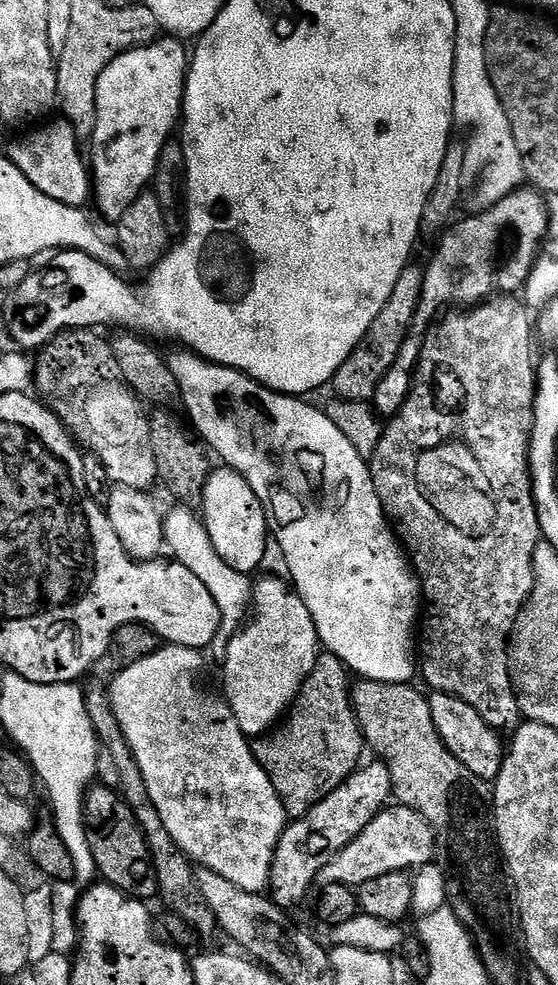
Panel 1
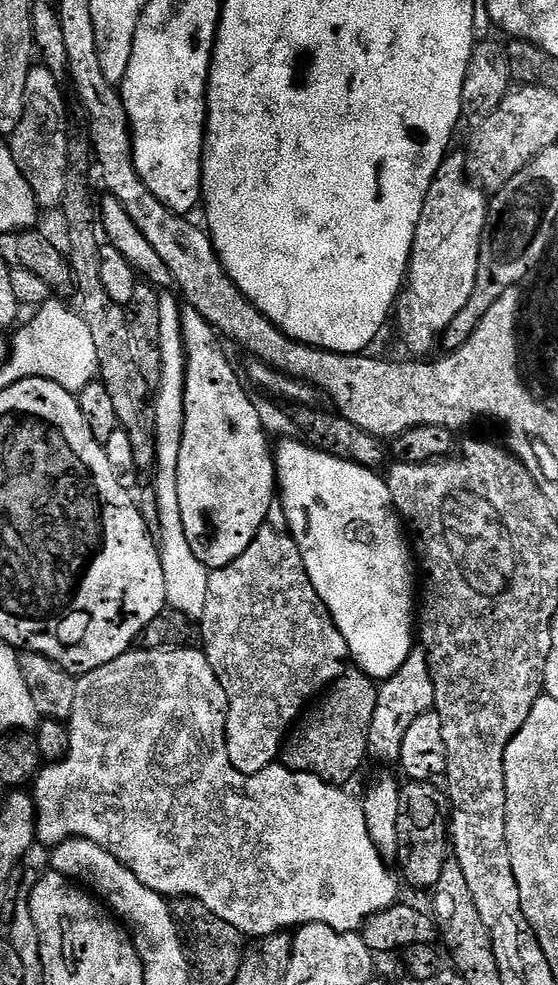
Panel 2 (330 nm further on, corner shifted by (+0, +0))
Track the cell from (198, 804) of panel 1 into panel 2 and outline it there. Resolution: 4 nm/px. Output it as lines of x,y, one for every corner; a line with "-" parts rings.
199,647
191,648
163,648
162,650
154,650
146,648
143,650
129,650
124,652
114,662
110,662
106,666
102,666
98,670
94,670
90,674
79,677
76,681
76,689
74,690
74,710
70,714
70,718
66,721
68,733
70,734
70,746
68,753
64,755
63,760
49,763
47,766
41,767
36,773
36,779
30,788
30,795
36,804
36,839
42,845
55,846
66,842
67,840
89,840
98,846
102,846
102,850
106,850
114,858
118,858
118,862
122,862
133,872
138,878
138,882
142,882
150,890
154,890
160,896
165,898
179,898
182,896
190,896
193,900
202,902
209,910
218,918
222,918
222,922
230,922
230,926
234,926
245,938
259,938
262,936
273,936
281,930
292,930
301,924
325,924
335,930
335,932
355,932
359,933
360,928
364,925
366,918
370,914
374,914
378,910
386,910
392,904
397,903
400,888
396,885
394,877
388,873
389,865
386,863
380,851
374,846
374,842
370,838
370,830
366,826
366,814
364,813
363,803
359,799
356,800
350,793
344,792
343,787
335,784
324,784
322,778
318,778
314,774
306,774
305,772
292,772
283,764
277,762
270,765
266,770
262,770
253,776
243,776
238,770
234,770
234,766
230,762
230,758
226,754
226,742
224,741
224,727
226,726
226,718
228,717
228,699
226,698
226,690
222,690
222,686
218,682
218,678
214,674
214,670
210,666
210,662
205,658
203,651

